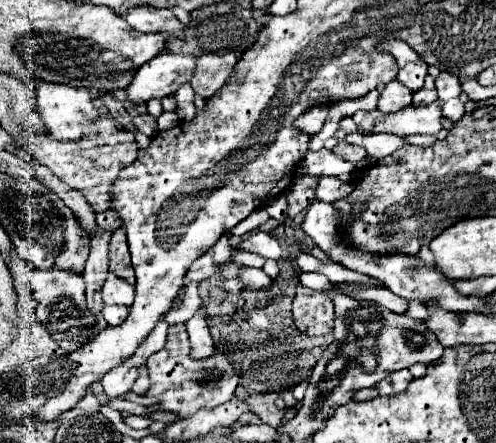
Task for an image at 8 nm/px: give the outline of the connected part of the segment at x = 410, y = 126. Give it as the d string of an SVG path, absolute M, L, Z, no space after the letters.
M434 102L430 106L408 106L400 112L382 114L380 110L364 112L358 110L354 116L358 126L364 126L364 122L374 122L374 128L370 134L386 132L386 134L438 134L442 130L442 108Z

